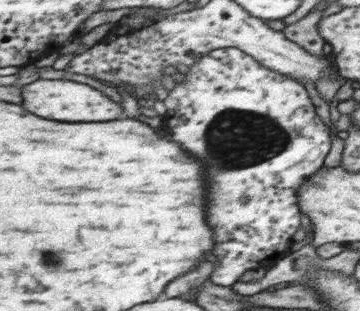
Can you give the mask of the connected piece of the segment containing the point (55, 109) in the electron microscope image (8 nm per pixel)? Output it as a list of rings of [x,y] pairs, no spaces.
[[[37,80],[23,88],[25,106],[43,118],[53,118],[61,122],[109,122],[117,118],[125,118],[125,110],[121,103],[114,102],[93,86],[73,82],[73,80]]]

